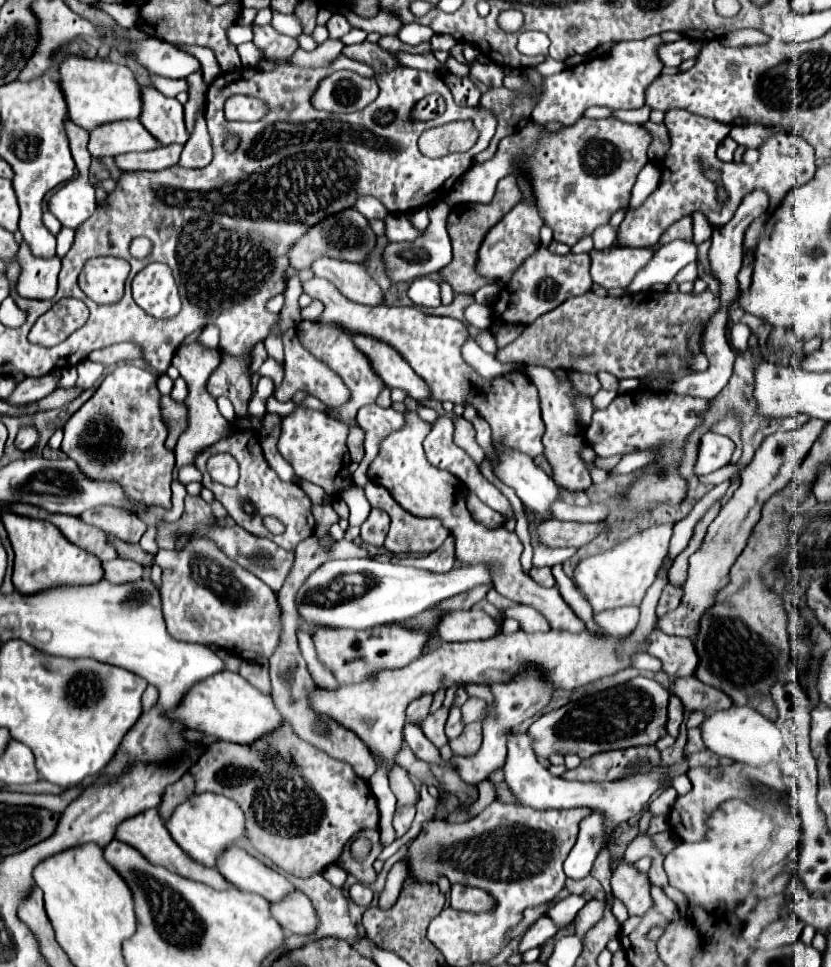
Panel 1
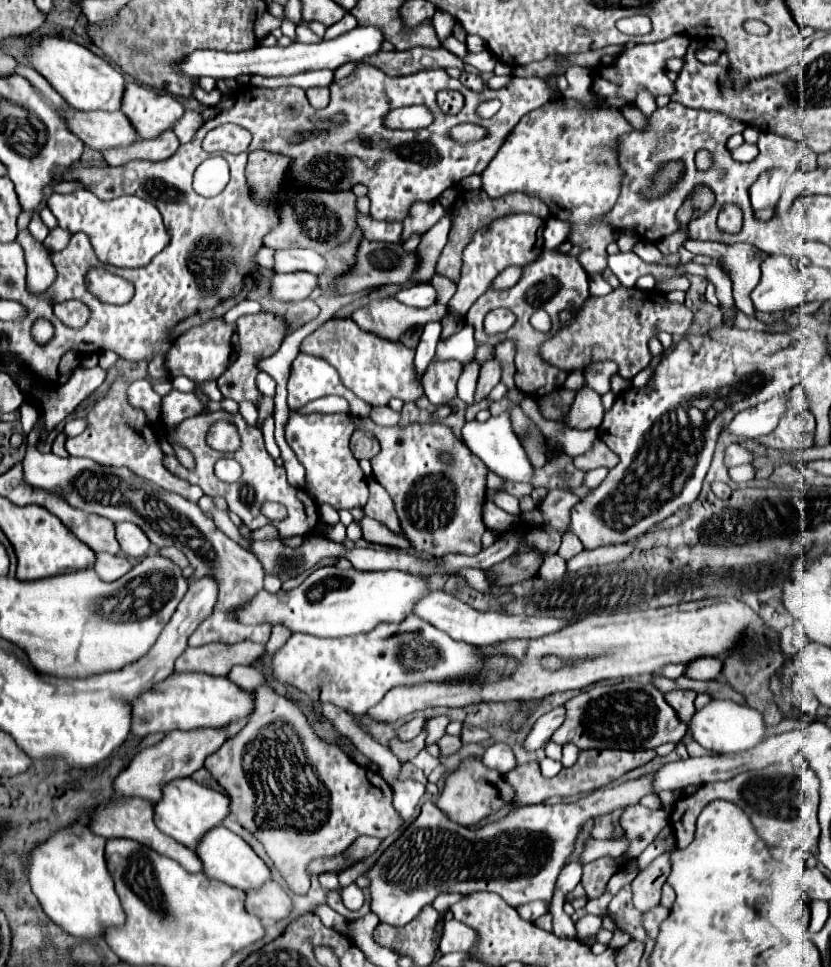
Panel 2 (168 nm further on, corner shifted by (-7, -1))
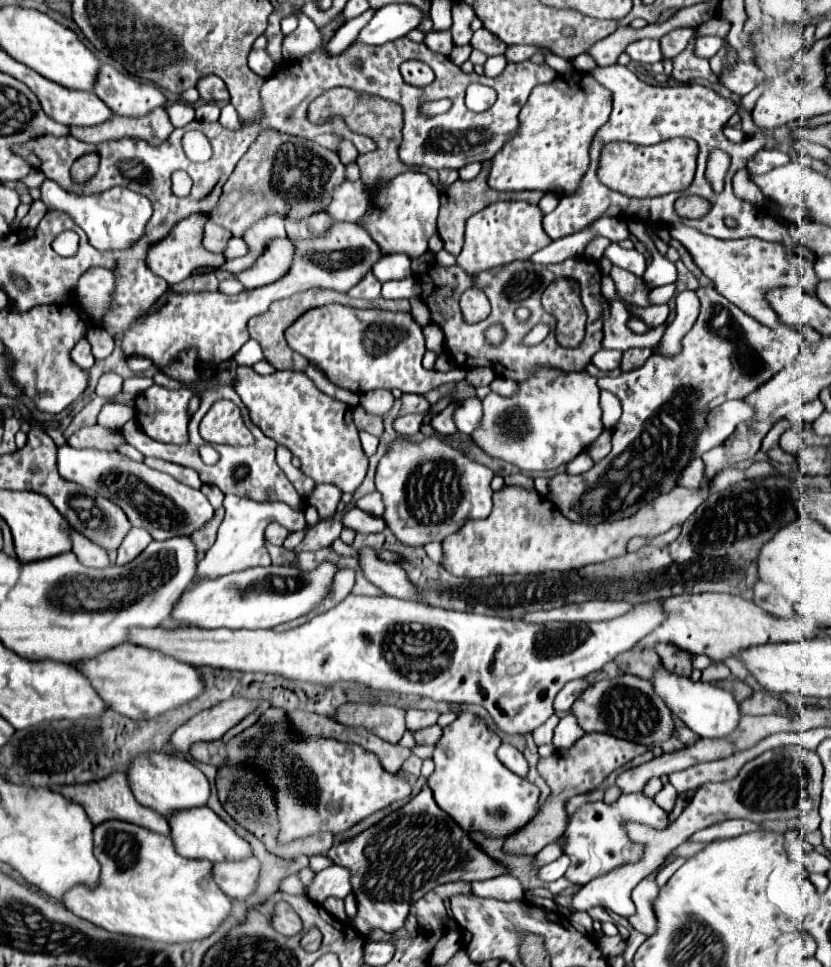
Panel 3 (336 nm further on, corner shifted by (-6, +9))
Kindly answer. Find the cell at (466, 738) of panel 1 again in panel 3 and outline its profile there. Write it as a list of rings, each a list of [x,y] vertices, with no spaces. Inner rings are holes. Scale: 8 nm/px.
[[[431,725],[431,727],[423,729],[423,731],[413,733],[413,735],[415,735],[415,741],[419,745],[435,745],[443,735],[443,727],[441,725]]]

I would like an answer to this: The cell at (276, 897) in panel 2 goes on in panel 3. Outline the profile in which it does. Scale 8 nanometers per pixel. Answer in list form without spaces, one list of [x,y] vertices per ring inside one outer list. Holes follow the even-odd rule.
[[[255,857],[245,859],[243,863],[215,863],[213,867],[215,881],[231,899],[245,901],[255,893],[261,873],[261,865]]]

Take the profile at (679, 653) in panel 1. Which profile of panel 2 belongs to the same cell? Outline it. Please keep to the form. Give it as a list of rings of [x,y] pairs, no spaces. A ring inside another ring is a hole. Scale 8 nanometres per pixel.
[[[704,657],[688,663],[688,673],[690,679],[702,679],[702,681],[712,681],[722,675],[722,661],[714,657]]]

